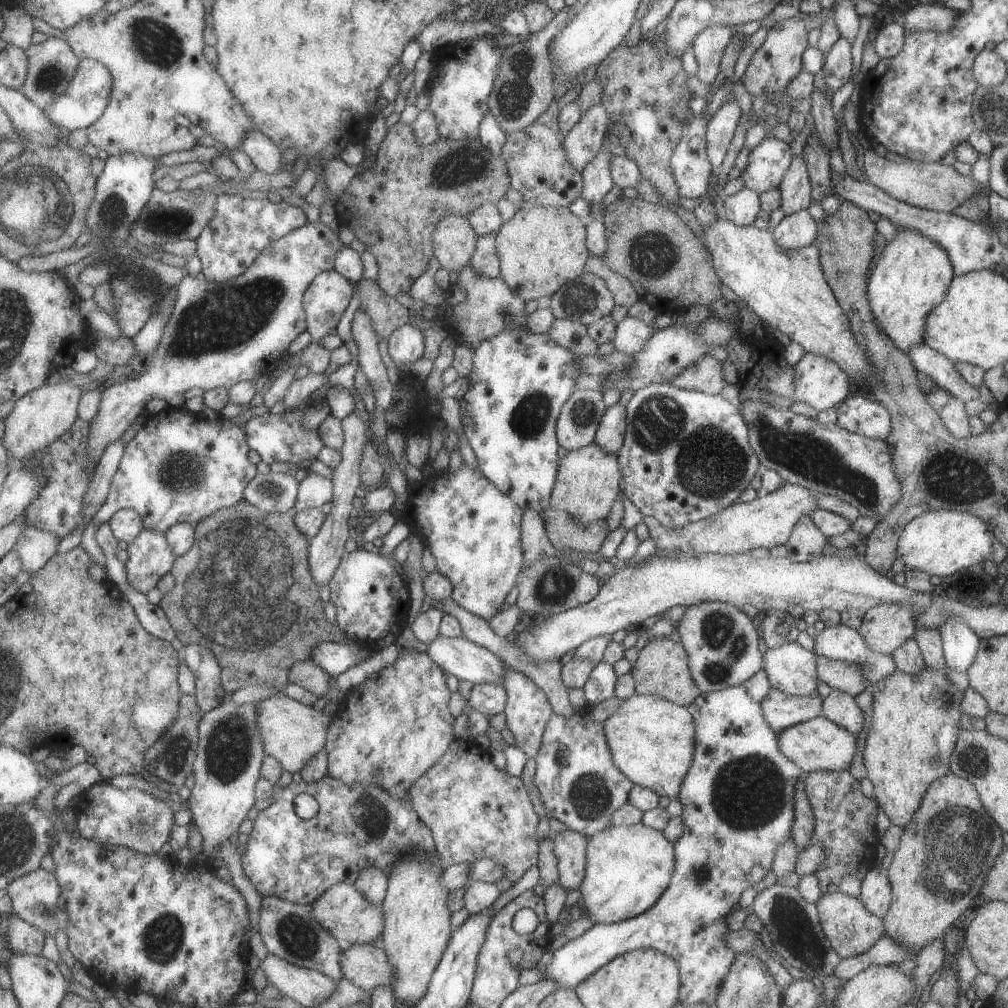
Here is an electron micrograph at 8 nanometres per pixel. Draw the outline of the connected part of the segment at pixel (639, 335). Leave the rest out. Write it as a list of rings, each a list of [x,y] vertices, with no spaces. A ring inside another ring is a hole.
[[[624,317],[615,325],[612,345],[614,350],[626,355],[637,352],[650,337],[655,327],[646,325],[635,317]]]

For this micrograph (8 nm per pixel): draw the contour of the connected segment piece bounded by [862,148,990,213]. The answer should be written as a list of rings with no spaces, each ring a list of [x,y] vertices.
[[[863,150],[862,171],[865,180],[882,190],[885,194],[892,196],[895,200],[904,202],[912,207],[951,213],[958,204],[966,202],[973,195],[989,194],[987,185],[980,185],[970,176],[961,176],[952,166],[941,163],[916,163],[906,161],[902,163],[889,161],[885,157],[878,156],[875,151]]]

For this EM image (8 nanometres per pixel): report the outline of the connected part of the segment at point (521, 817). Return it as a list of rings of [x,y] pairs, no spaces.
[[[456,738],[451,742],[449,748],[444,752],[444,756],[441,757],[427,773],[423,773],[417,778],[417,782],[413,784],[412,789],[410,790],[410,800],[414,804],[414,809],[417,811],[417,814],[424,821],[425,826],[429,827],[429,830],[432,831],[432,838],[435,840],[436,853],[440,858],[443,867],[459,863],[470,864],[473,861],[479,861],[481,859],[492,859],[501,866],[502,874],[503,871],[505,874],[504,877],[514,883],[523,876],[523,873],[528,868],[536,866],[538,861],[538,842],[535,841],[535,825],[539,822],[539,819],[531,807],[531,802],[525,791],[525,786],[523,786],[519,777],[509,776],[503,768],[501,770],[496,768],[495,764],[491,761],[489,751],[483,750],[479,745],[475,744],[475,742],[459,738]]]

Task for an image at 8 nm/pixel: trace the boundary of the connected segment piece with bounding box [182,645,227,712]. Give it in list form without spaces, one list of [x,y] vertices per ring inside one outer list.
[[[186,645],[182,655],[194,670],[197,685],[195,696],[203,712],[221,706],[227,690],[222,682],[222,666],[216,654],[201,645]]]

